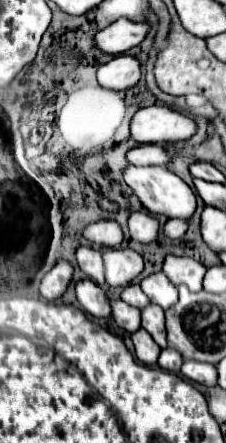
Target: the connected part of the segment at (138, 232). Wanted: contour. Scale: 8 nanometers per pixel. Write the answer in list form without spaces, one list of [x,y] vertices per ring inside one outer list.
[[[133,212],[129,216],[129,234],[133,240],[141,242],[141,244],[149,244],[157,238],[157,230],[159,230],[159,222],[155,216],[149,216],[145,212]]]

